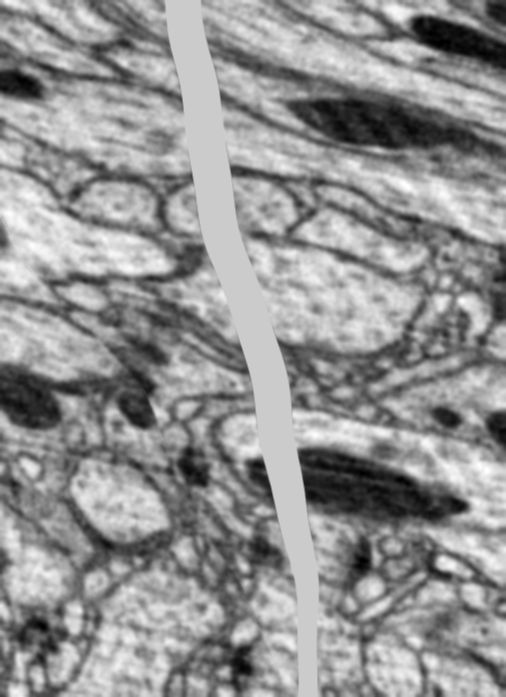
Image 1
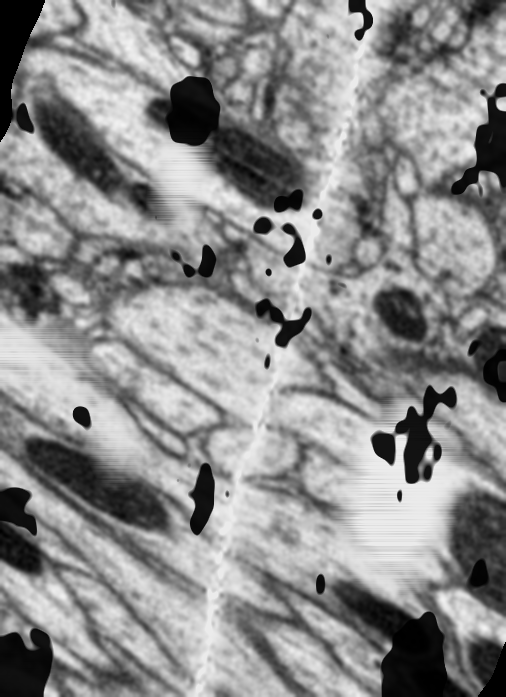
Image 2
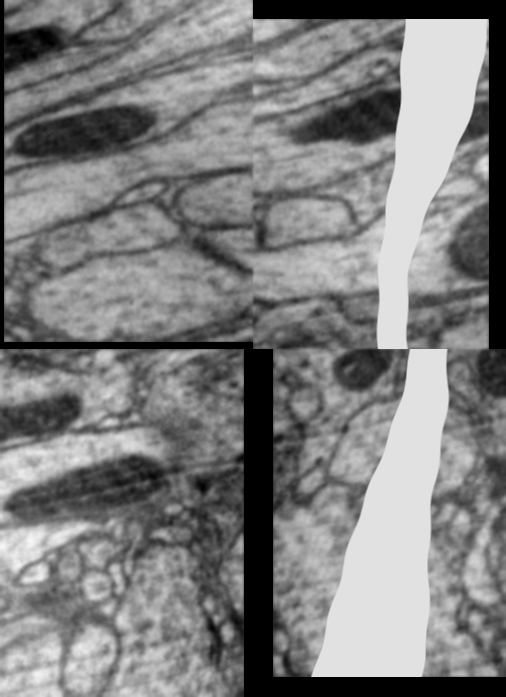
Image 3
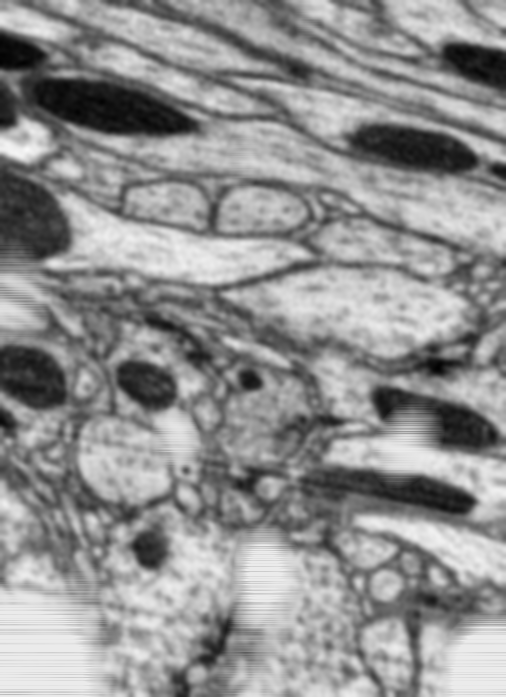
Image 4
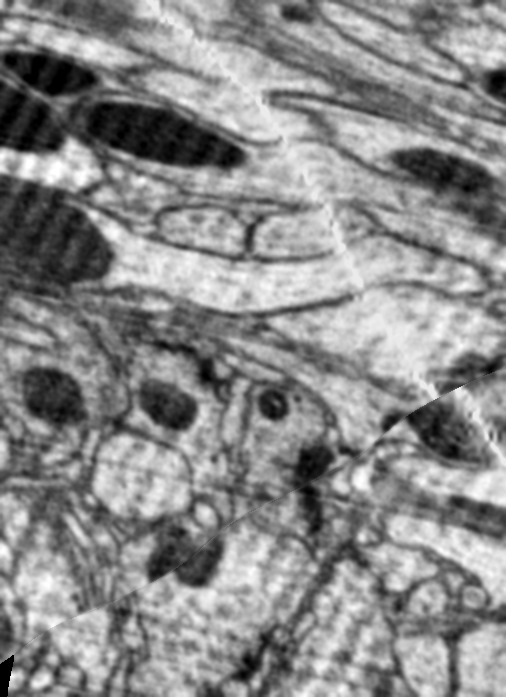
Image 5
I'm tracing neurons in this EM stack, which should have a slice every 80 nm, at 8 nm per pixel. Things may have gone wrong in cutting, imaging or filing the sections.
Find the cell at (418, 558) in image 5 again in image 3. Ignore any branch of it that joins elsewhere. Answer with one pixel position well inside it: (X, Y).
(95, 554)

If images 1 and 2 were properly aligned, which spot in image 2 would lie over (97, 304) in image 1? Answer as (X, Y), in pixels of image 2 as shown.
(399, 395)

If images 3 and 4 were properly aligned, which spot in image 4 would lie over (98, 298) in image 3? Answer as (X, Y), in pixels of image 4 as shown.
(381, 312)

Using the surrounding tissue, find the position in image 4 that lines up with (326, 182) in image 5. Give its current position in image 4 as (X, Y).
(310, 162)

